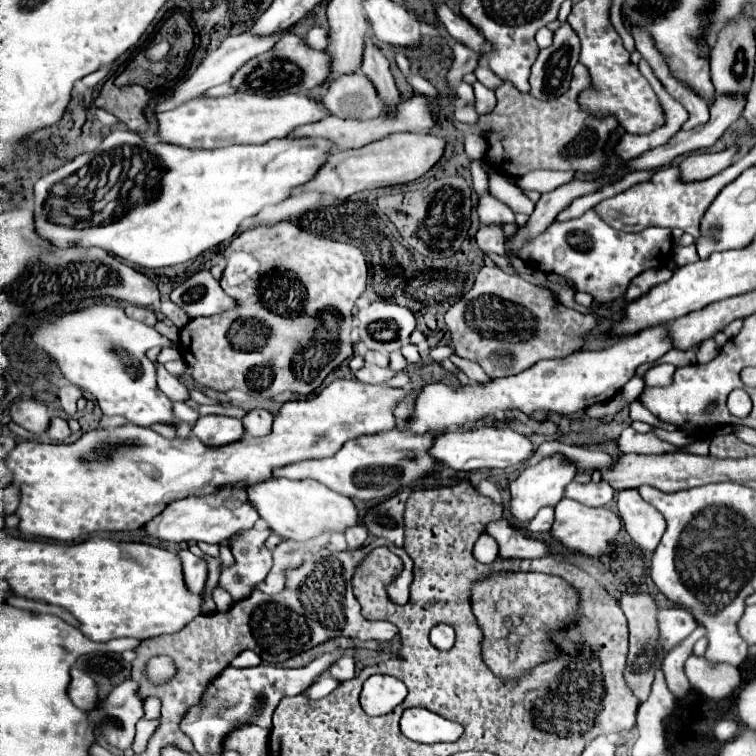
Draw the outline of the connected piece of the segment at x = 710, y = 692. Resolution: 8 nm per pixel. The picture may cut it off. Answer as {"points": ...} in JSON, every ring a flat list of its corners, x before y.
{"points":[[690,655,684,665,686,677,696,691,708,699,724,699,742,683,738,668,727,663,712,663,706,657]]}

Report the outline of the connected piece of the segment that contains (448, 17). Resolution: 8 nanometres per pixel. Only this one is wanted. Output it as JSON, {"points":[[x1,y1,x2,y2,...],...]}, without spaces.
{"points":[[444,3,434,5,434,11,436,11,440,23,448,29,452,39,464,43,466,47,470,47,470,49,474,49,478,53,484,53,484,49,488,49,488,43,484,43,480,33,476,33,476,29,472,29,460,15,454,15]]}

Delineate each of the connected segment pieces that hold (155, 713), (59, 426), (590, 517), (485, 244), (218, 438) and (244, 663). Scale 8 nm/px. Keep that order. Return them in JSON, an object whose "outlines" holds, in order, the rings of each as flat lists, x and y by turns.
{"outlines":[[[150,697,144,701,144,719,158,719,160,717,160,701,156,697]],[[52,417,48,429,42,433,42,437,48,441,64,441,68,435,70,435,68,423,62,417]],[[562,497,558,501,558,505,556,505,556,519,554,519,554,525,552,525,552,535,562,545,566,545,566,547,570,547,574,551,596,557,596,555,604,555,609,552,607,550,615,542,620,528,621,519,616,513,604,507,586,507,586,505,578,503,578,501]],[[498,223,486,225,484,229,480,229,476,233,476,243,484,255,488,255,488,253,504,255,504,235,502,235]],[[206,415,196,421,192,433,204,445,220,447,220,445,228,445,232,441,238,441,244,435,244,427,242,427,242,421,236,417]],[[242,651,234,661,232,661,232,665,234,667,240,667,240,669,244,669,244,667,254,667,254,665,260,665,262,663,262,659,254,653,254,651]]]}

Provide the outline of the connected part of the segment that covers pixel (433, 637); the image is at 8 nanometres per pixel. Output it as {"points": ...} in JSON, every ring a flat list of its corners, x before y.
{"points":[[436,625,436,633,430,633,430,641,438,649,448,649,454,645,454,629,450,625]]}

